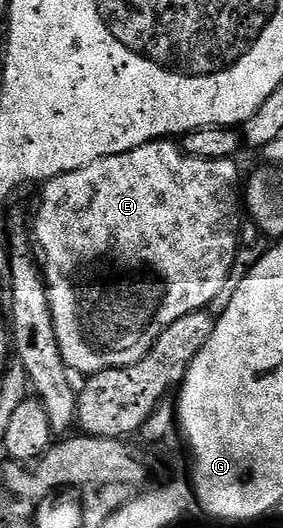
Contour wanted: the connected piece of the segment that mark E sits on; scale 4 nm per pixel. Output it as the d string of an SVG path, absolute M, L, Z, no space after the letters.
M162 139L143 147L135 147L123 155L104 157L87 167L44 182L42 189L45 190L42 191L41 202L37 205L37 218L33 225L31 221L31 237L43 262L43 276L49 288L49 302L61 354L74 374L92 375L99 371L134 365L149 353L162 329L175 323L175 319L183 319L188 313L204 310L220 295L221 288L233 269L233 260L237 257L237 236L241 233L243 173L241 177L237 163L233 159L195 159L187 155L176 140Z

